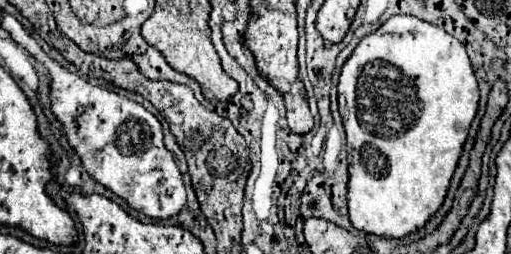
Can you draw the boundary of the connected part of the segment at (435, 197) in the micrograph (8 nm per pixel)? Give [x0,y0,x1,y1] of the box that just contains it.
[338,16,478,238]

